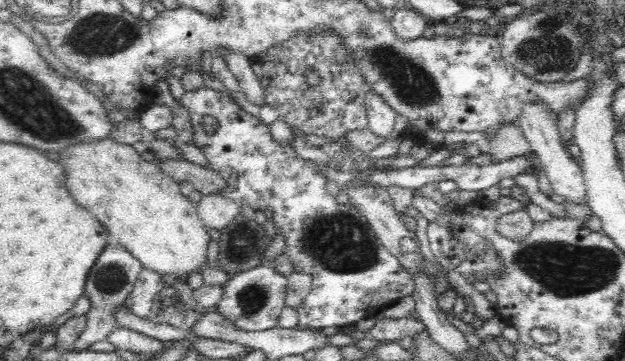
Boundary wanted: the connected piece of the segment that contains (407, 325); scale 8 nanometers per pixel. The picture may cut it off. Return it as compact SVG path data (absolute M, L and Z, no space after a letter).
M406 316L406 318L398 318L398 320L392 320L391 318L378 319L376 325L370 328L367 335L371 339L387 341L388 343L404 339L407 336L418 335L423 331L427 331L427 329L422 321Z

